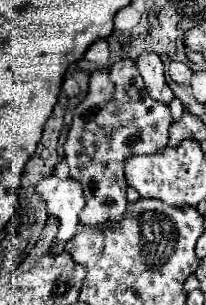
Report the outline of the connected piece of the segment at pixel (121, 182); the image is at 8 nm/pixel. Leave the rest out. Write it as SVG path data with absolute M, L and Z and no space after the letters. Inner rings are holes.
M122 58L108 68L90 74L86 98L76 106L74 120L64 144L70 176L82 182L86 206L80 212L82 224L118 222L126 210L124 160L128 154L154 154L168 146L172 114L168 104L154 100L140 78L136 64Z

